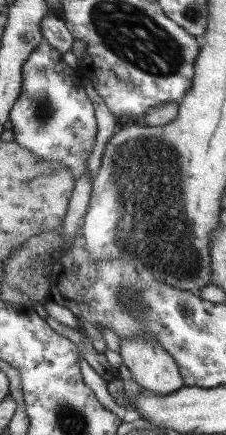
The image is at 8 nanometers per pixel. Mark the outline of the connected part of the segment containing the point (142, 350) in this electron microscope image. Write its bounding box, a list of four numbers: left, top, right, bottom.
[119,338,184,394]

